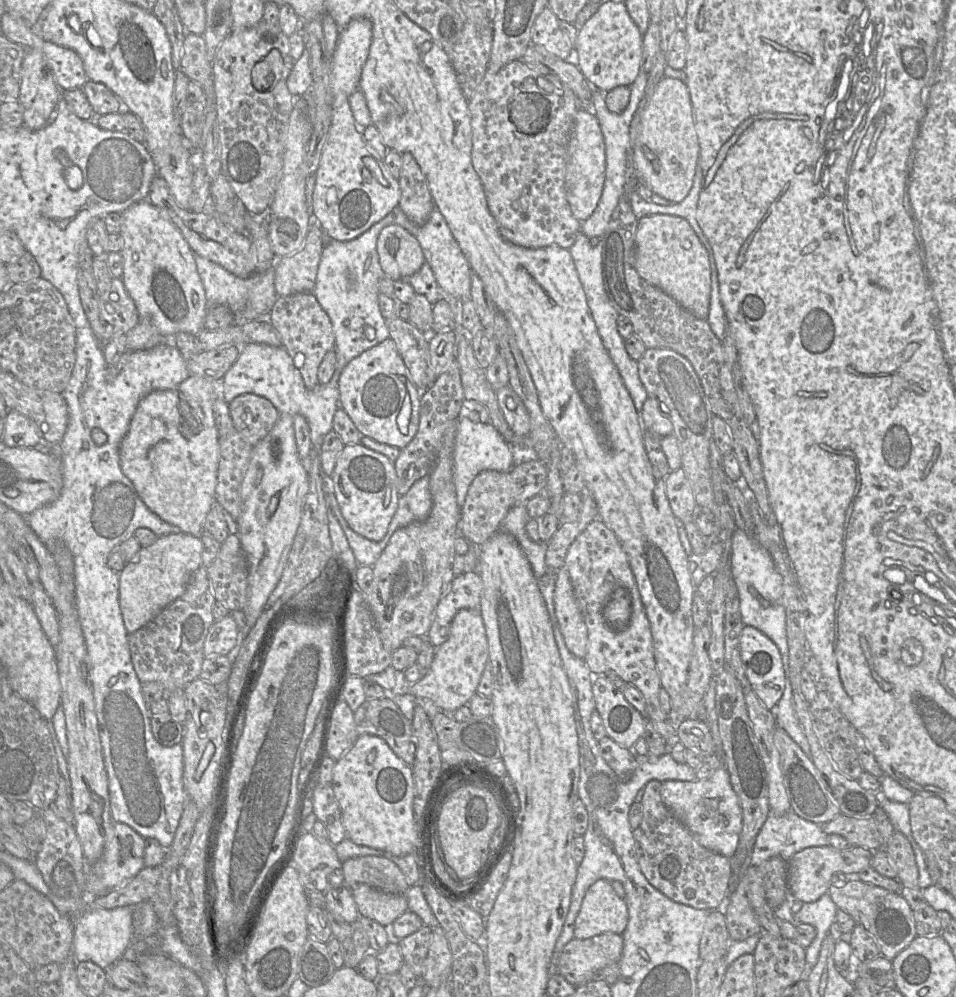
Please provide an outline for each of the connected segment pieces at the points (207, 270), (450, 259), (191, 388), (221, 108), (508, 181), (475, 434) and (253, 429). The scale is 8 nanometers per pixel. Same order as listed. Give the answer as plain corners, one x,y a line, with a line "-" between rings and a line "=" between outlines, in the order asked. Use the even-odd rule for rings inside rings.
194,254
194,257
205,290
208,308
225,305
235,314
235,321
237,321
237,315
245,308
251,308
258,318
268,317
278,297
274,287
274,266
242,279
202,256
=
398,206
381,219
381,222
384,222
382,227
386,224
400,225
418,240
425,262
431,267
442,292
460,300
470,299
471,275
473,271
453,237
445,218
436,207
423,225
416,225
410,221
=
189,375
177,387
154,391
146,395
139,402
135,413
130,421
129,429
120,444
120,467
124,475
132,482
139,497
146,507
165,522
176,526
180,532
199,536
203,533
203,523
215,500
215,488
217,484
218,463
219,463
219,442
220,437
216,427
213,402
216,397
221,397
219,392
219,381
212,381
201,376
=
261,20
249,28
232,29
218,47
212,63
220,139
221,173
226,177
246,210
252,215
266,214
282,173
284,142
290,114
294,107
294,96
289,92
286,81
294,62
290,54
289,37
283,33
278,23
268,23
-
272,49
279,50
283,58
282,76
272,90
260,92
252,84
251,72
254,65
263,60
=
521,60
508,63
496,73
487,68
469,100
472,164
482,182
489,211
500,234
508,242
525,248
557,245
569,250
581,233
581,222
572,215
565,192
568,145
580,107
572,90
556,76
540,74
-
539,78
544,78
553,85
551,93
539,87
=
461,416
457,419
453,459
456,499
460,508
464,505
472,481
480,472
486,470
508,472
514,466
510,444
491,423
475,423
468,417
=
252,393
235,397
228,408
235,430
253,446
271,431
280,416
268,399

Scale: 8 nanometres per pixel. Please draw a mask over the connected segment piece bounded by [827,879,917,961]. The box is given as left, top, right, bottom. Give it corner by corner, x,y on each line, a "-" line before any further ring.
860,879
841,885
831,885
827,894
838,909
851,915
856,924
862,925
873,936
881,955
891,961
917,936
913,910
900,894
865,883

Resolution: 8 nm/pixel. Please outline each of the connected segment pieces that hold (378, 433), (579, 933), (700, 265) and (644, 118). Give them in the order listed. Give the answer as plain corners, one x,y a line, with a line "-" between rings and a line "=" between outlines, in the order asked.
387,338
349,361
343,368
339,380
339,406
345,410
362,436
403,449
415,436
419,425
420,397
423,390
418,389
411,380
395,343
=
600,879
587,890
574,923
574,938
588,939
605,933
622,935
627,928
629,914
626,902
613,890
611,883
=
668,214
640,218
635,252
635,268
642,279
665,292
696,317
708,320
711,303
708,253
685,218
=
663,77
655,87
641,115
640,133
633,153
634,172
638,183
644,183
653,194
670,202
681,202
688,195
698,166
699,141
689,88
678,78

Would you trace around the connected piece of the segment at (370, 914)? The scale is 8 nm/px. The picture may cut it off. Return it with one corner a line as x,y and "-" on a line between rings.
364,883
349,888
359,914
383,926
392,924
408,910
408,901
404,894
385,893

